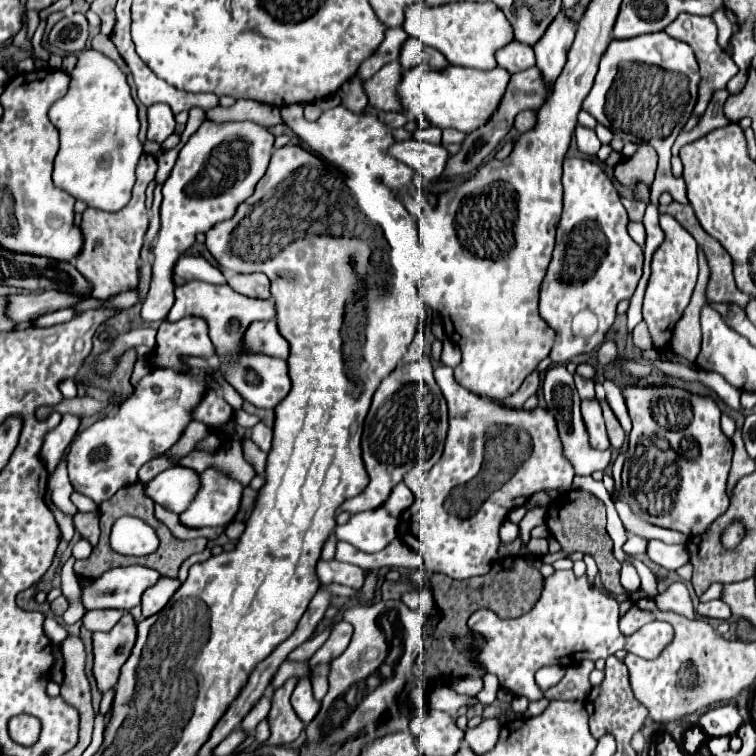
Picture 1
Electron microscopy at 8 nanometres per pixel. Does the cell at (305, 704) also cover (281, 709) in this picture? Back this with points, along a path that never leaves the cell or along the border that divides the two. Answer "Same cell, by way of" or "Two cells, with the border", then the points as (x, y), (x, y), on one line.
Two cells, with the border (301, 677), (299, 685), (292, 693), (291, 702), (295, 713), (305, 723), (305, 726)

